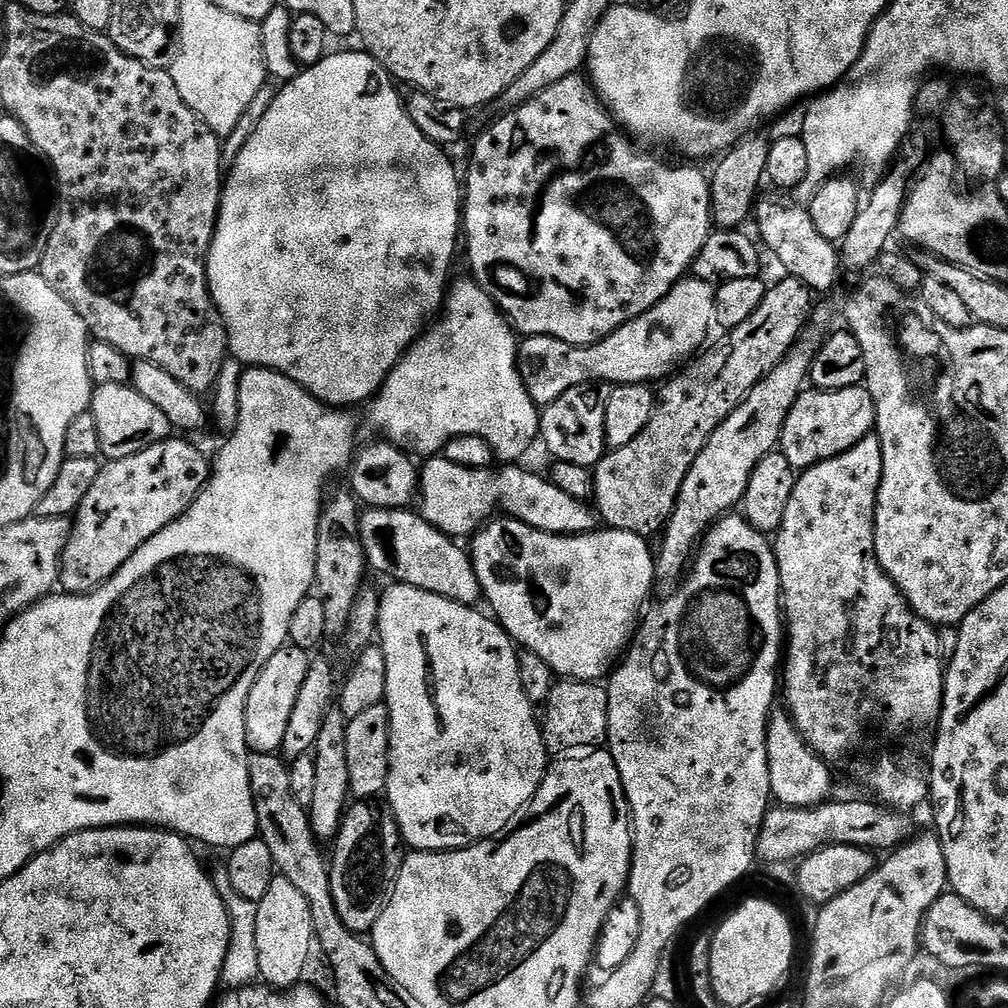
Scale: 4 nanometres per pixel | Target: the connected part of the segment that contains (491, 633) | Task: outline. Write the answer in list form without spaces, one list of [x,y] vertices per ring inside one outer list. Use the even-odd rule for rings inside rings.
[[[395,582],[387,585],[388,589],[380,592],[380,609],[378,610],[378,618],[376,619],[376,627],[378,629],[378,646],[386,654],[386,694],[385,701],[388,705],[388,713],[390,714],[390,750],[388,751],[388,786],[386,789],[387,807],[395,818],[396,824],[400,827],[400,839],[409,849],[417,852],[450,852],[454,848],[466,848],[473,842],[482,840],[491,840],[492,837],[504,831],[523,813],[528,807],[528,803],[534,798],[534,794],[540,788],[540,784],[544,781],[544,775],[547,774],[550,767],[550,753],[548,747],[544,745],[544,733],[542,731],[541,721],[538,719],[537,709],[530,706],[530,698],[526,698],[526,690],[522,690],[522,678],[518,678],[518,648],[511,636],[505,632],[503,626],[499,624],[491,615],[483,616],[476,606],[467,604],[459,604],[445,596],[438,594],[430,594],[430,590],[418,590],[418,586],[410,586],[409,584],[398,584]]]

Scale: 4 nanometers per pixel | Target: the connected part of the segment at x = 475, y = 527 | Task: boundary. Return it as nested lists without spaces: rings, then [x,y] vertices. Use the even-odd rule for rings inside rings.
[[[443,454],[423,461],[419,469],[418,511],[439,532],[453,538],[471,538],[497,514],[522,522],[549,536],[585,536],[598,528],[591,503],[570,498],[547,475],[527,472],[524,466],[471,468],[450,462]]]

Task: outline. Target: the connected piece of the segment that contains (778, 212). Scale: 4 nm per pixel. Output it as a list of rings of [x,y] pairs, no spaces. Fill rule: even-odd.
[[[761,199],[754,209],[754,224],[760,227],[759,239],[764,239],[763,247],[776,255],[776,260],[785,268],[793,280],[801,280],[813,293],[828,292],[842,276],[842,265],[837,245],[831,240],[822,238],[814,226],[807,207],[799,203],[771,204]],[[800,207],[800,208],[799,208]]]

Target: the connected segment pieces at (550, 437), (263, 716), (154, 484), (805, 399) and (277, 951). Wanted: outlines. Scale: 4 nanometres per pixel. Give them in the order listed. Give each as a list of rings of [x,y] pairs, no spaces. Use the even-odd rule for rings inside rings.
[[[593,382],[574,386],[540,413],[539,439],[552,455],[553,461],[574,462],[574,466],[595,469],[608,448],[606,442],[606,405],[610,402],[613,385]]]
[[[285,646],[276,651],[266,666],[262,666],[244,711],[246,742],[252,752],[280,752],[282,738],[286,738],[286,725],[290,723],[290,713],[294,710],[294,702],[298,700],[298,690],[302,690],[302,682],[306,682],[309,663],[307,651]]]
[[[176,439],[163,440],[126,458],[108,460],[101,467],[94,486],[74,513],[72,533],[60,555],[58,584],[65,593],[82,596],[101,588],[147,540],[166,530],[192,505],[208,481],[210,460],[188,441],[191,439]]]
[[[867,387],[829,392],[805,390],[794,402],[782,426],[778,448],[792,468],[813,468],[815,464],[821,464],[850,450],[850,446],[862,442],[862,438],[873,435],[875,426],[874,398],[869,394]]]
[[[273,875],[270,887],[257,901],[256,943],[261,979],[273,989],[295,987],[303,979],[308,956],[313,948],[313,919],[306,898],[284,876]]]

